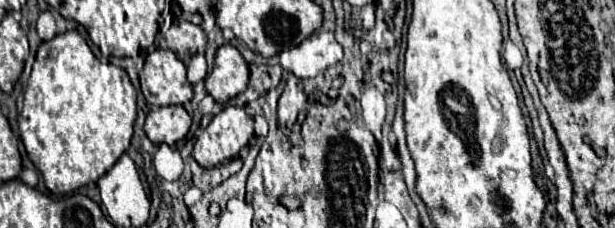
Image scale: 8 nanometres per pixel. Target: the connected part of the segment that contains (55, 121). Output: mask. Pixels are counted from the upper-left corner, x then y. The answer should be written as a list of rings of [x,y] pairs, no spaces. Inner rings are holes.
[[[78,30],[56,34],[50,42],[40,44],[28,86],[24,90],[24,108],[18,114],[18,135],[26,146],[30,160],[44,176],[44,184],[50,192],[70,194],[88,182],[96,182],[104,172],[108,172],[108,168],[112,168],[112,164],[116,164],[116,160],[128,150],[134,120],[136,90],[126,70],[100,62]]]

